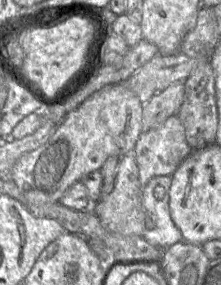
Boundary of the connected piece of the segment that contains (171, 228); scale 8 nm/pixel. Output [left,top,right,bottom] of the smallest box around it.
[142,176,184,249]

